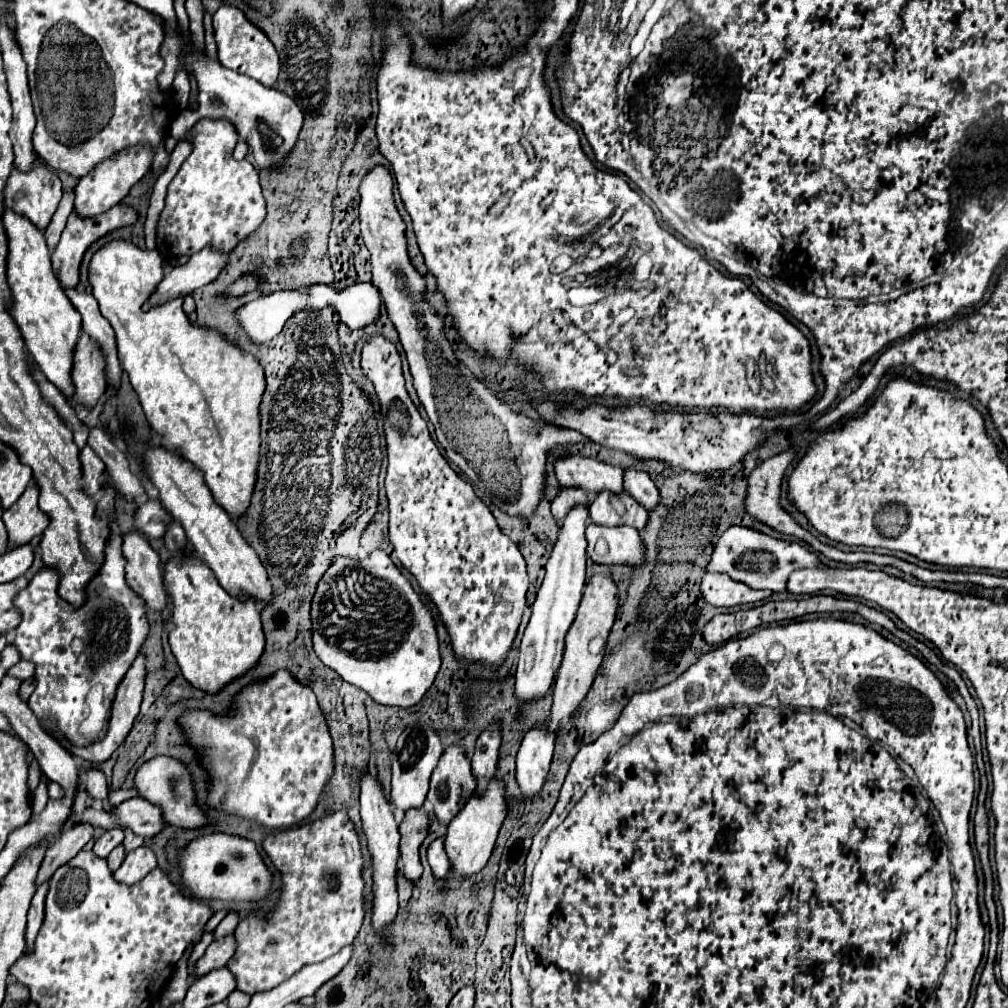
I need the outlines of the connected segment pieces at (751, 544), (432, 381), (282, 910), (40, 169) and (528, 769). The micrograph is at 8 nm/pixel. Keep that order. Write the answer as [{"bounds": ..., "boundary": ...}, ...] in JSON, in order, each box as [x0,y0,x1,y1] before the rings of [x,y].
[{"bounds":[708,526,824,592],"boundary":[[[732,526],[726,530],[716,544],[716,552],[708,564],[708,572],[724,572],[732,580],[744,582],[750,588],[768,588],[772,592],[786,592],[788,576],[800,568],[818,568],[824,566],[816,552],[806,550],[798,542],[786,542],[768,534],[762,534],[754,528]]]},{"bounds":[360,166,590,518],"boundary":[[[374,166],[360,182],[360,224],[362,224],[362,238],[366,248],[372,254],[372,282],[380,290],[382,300],[388,308],[388,316],[394,322],[400,342],[404,346],[404,352],[408,356],[410,372],[414,378],[414,388],[418,392],[418,398],[422,406],[426,408],[426,414],[430,422],[434,424],[436,440],[446,450],[446,456],[472,480],[480,492],[502,512],[514,516],[514,518],[532,518],[540,500],[544,498],[546,490],[546,458],[556,446],[568,446],[568,444],[580,444],[590,442],[584,434],[576,430],[556,430],[552,426],[536,424],[534,420],[526,418],[524,414],[512,410],[510,406],[502,404],[496,394],[492,394],[482,382],[474,378],[474,374],[456,360],[448,340],[442,332],[442,320],[436,316],[436,312],[422,300],[424,292],[424,280],[420,274],[416,274],[414,266],[408,262],[408,250],[406,250],[406,236],[404,236],[404,222],[394,206],[392,198],[392,176],[388,168]]]},{"bounds":[226,810,364,994],"boundary":[[[340,810],[340,814],[328,814],[314,824],[302,824],[284,832],[276,832],[264,840],[264,850],[272,858],[274,866],[282,872],[282,896],[272,916],[262,920],[258,914],[250,914],[242,920],[234,932],[238,948],[228,960],[226,968],[236,978],[236,988],[254,994],[272,990],[290,976],[294,976],[302,966],[322,962],[342,948],[350,946],[364,920],[364,896],[362,896],[362,852],[358,844],[356,830],[350,818]]]},{"bounds":[4,156,62,230],"boundary":[[[38,156],[32,162],[32,170],[24,172],[24,170],[16,170],[16,166],[14,166],[12,174],[10,174],[10,178],[6,180],[6,186],[4,186],[6,208],[12,208],[14,212],[20,212],[22,216],[30,218],[40,230],[48,226],[52,214],[58,208],[60,198],[62,198],[62,182],[60,182],[60,178]]]},{"bounds":[516,726,556,800],"boundary":[[[546,726],[532,728],[522,740],[516,756],[516,782],[526,800],[532,800],[542,792],[550,770],[554,740],[556,734],[550,734]]]}]

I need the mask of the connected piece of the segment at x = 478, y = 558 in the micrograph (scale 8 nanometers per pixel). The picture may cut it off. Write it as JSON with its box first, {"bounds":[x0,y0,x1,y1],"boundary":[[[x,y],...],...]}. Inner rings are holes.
{"bounds":[362,336,528,668],"boundary":[[[372,336],[362,350],[362,370],[372,380],[380,414],[384,418],[386,450],[388,450],[388,470],[386,470],[386,496],[390,508],[390,542],[396,550],[402,566],[418,580],[422,592],[434,602],[444,628],[450,634],[452,650],[456,660],[466,666],[472,662],[498,668],[506,662],[512,642],[516,638],[522,612],[526,608],[528,592],[528,572],[524,556],[518,546],[512,544],[498,528],[488,506],[474,494],[472,486],[464,482],[444,460],[438,446],[434,444],[426,422],[416,410],[404,388],[402,362],[396,346],[382,336]]]}

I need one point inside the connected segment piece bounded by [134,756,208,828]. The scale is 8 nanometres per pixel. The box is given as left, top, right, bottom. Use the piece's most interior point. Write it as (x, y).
(163, 781)

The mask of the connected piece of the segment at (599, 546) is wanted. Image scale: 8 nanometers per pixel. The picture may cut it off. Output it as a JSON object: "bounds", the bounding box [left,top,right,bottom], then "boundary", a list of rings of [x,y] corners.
{"bounds":[586,524,646,568],"boundary":[[[590,524],[586,528],[586,540],[588,556],[596,564],[620,564],[628,568],[642,568],[646,564],[646,544],[638,530],[630,526],[612,530]]]}

